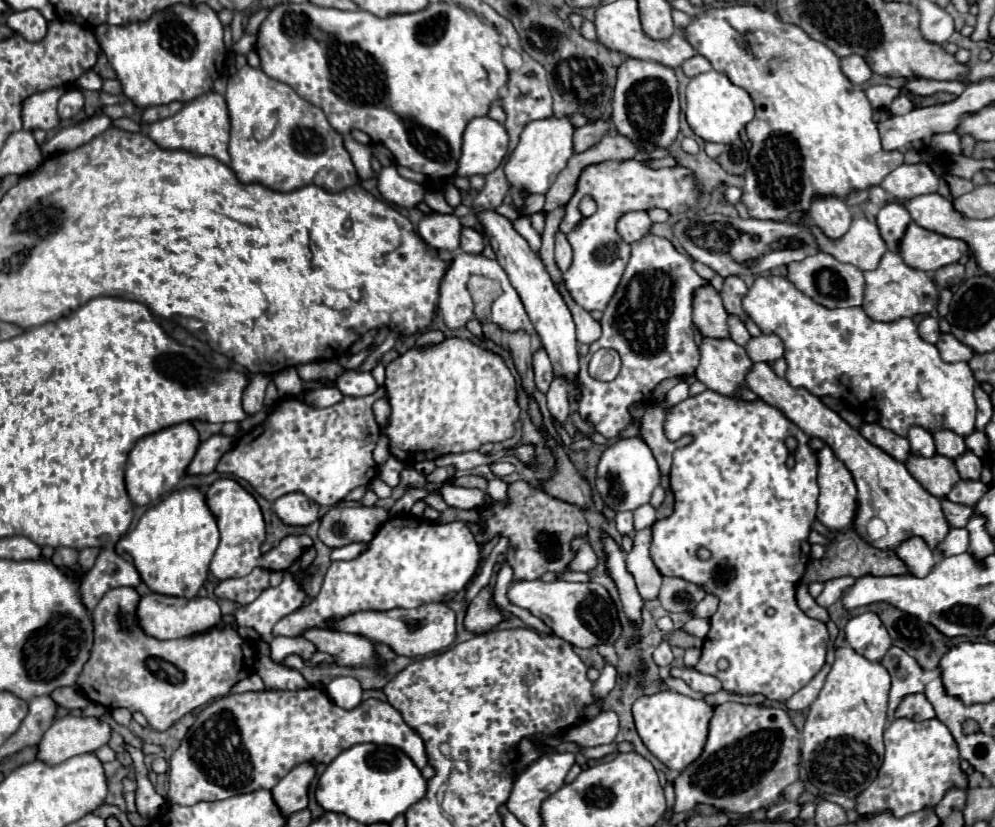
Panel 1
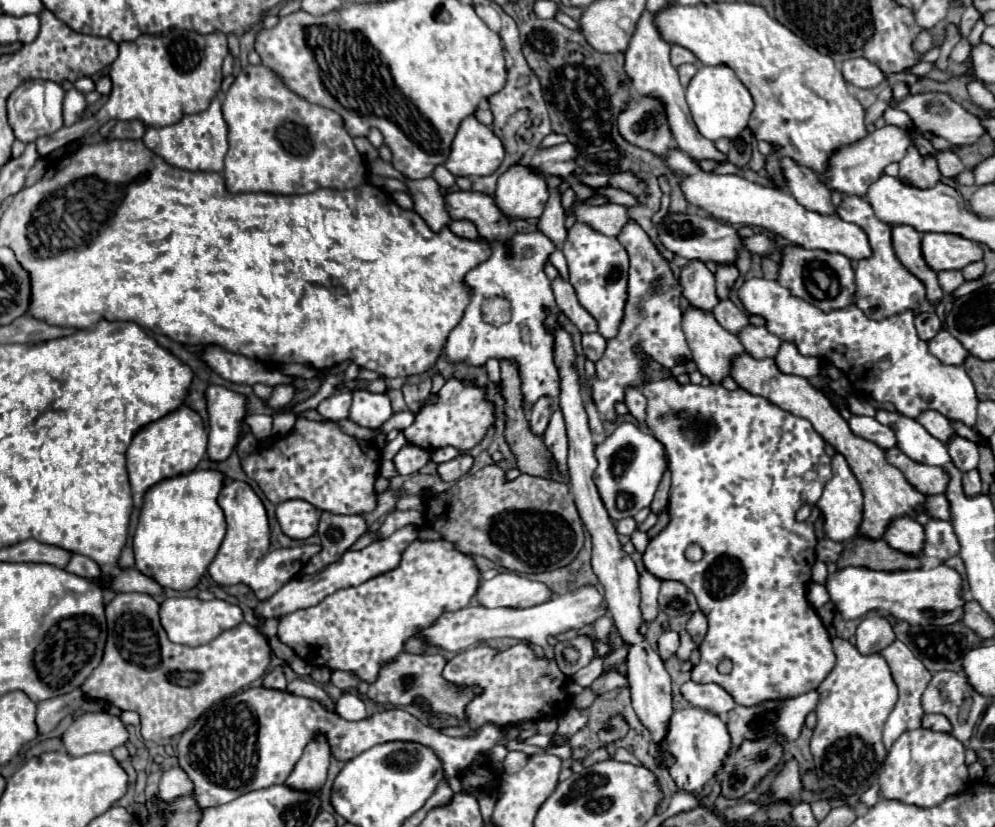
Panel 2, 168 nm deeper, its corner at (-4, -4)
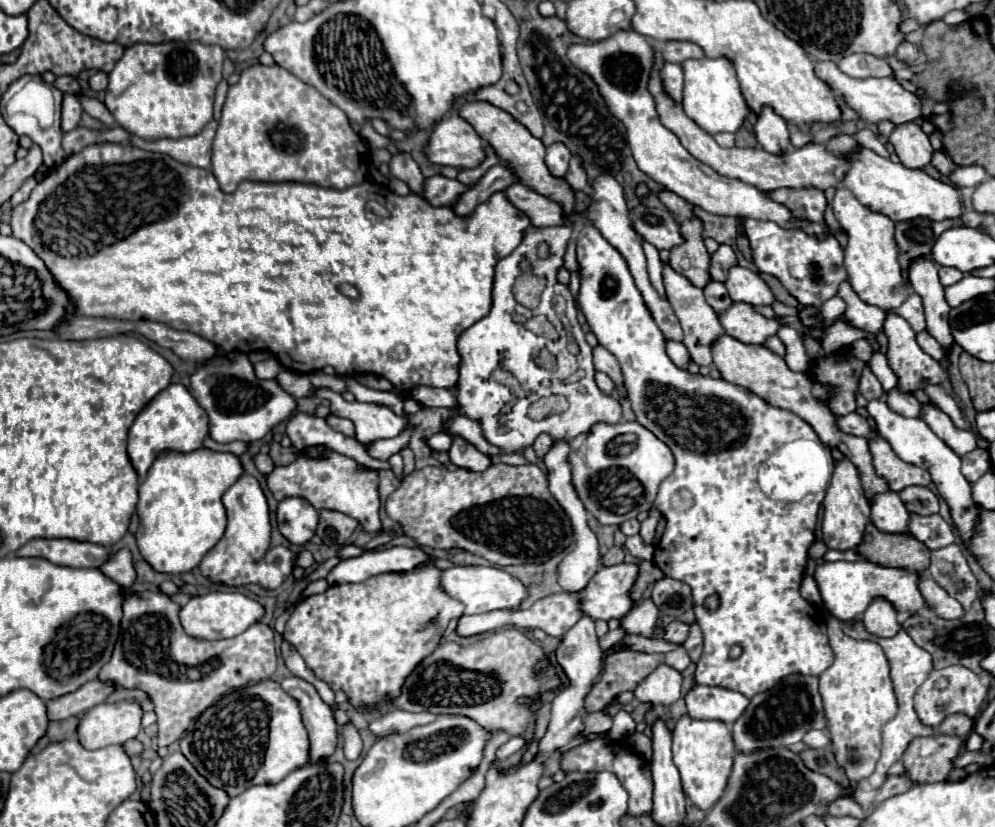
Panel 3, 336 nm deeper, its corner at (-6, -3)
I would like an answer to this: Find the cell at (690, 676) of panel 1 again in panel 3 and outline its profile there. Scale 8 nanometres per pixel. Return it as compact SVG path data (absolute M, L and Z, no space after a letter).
M695 687L687 693L687 715L691 719L717 719L733 725L749 705L749 699L723 687Z

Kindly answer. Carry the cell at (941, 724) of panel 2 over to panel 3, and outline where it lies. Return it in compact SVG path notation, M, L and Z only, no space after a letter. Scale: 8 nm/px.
M949 715L941 725L939 725L939 731L941 733L947 733L947 735L957 735L957 737L967 737L973 729L973 719L967 717L967 715Z

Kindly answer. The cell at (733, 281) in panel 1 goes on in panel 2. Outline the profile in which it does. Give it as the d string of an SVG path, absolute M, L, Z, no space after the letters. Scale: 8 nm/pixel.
M719 266L715 272L715 278L717 278L717 296L721 300L727 300L735 280L739 278L739 270L737 266Z

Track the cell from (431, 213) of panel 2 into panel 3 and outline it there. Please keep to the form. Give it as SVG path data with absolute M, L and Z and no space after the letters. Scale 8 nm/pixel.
M399 151L397 155L391 157L389 163L389 171L393 177L405 181L413 193L421 193L423 191L423 175L419 165L413 161L413 157L405 151Z

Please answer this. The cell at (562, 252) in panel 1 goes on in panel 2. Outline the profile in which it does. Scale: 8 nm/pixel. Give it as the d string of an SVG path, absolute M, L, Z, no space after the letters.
M547 176L547 184L549 184L551 196L545 204L543 216L539 216L537 220L537 230L543 232L557 248L561 248L567 240L567 228L565 228L565 210L561 208L561 196L557 192L559 178Z

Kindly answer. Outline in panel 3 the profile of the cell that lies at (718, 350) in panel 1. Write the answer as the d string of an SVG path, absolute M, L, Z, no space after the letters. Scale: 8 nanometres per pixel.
M663 263L663 285L667 291L667 299L683 327L683 345L687 347L691 359L697 365L711 365L711 343L723 335L723 327L719 323L717 313L713 311L713 307L709 307L709 303L703 297L703 291L699 287L693 287L693 283L689 283L689 279L685 279L685 275L673 271L667 263Z

